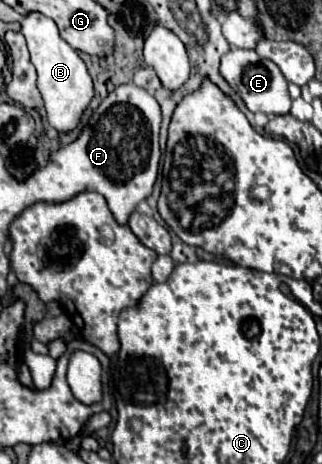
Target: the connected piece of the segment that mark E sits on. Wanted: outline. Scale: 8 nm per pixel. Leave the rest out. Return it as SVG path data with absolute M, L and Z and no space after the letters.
M232 49L222 57L220 71L224 79L236 89L236 93L242 97L246 107L256 113L262 111L266 115L284 115L290 111L290 95L288 95L288 81L280 73L280 69L272 63L262 59L256 51L252 49Z

